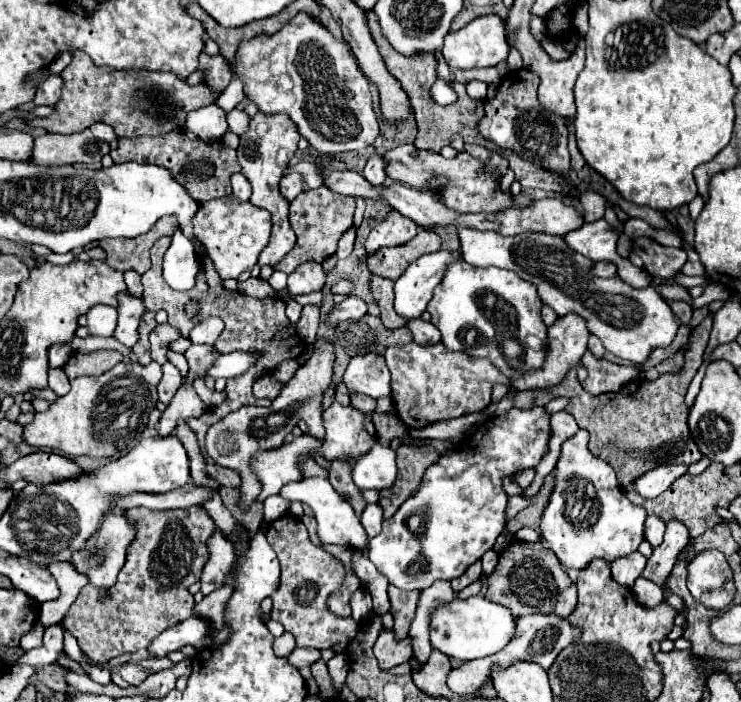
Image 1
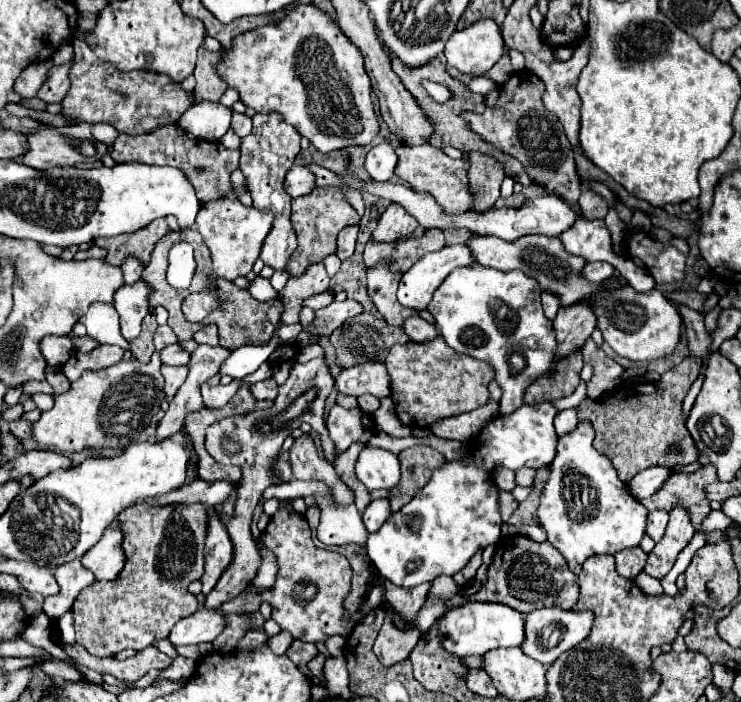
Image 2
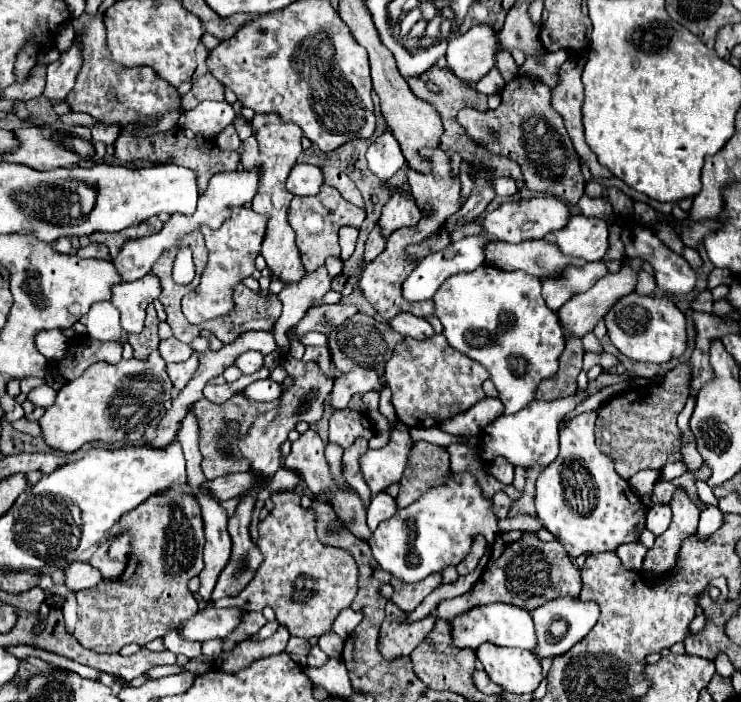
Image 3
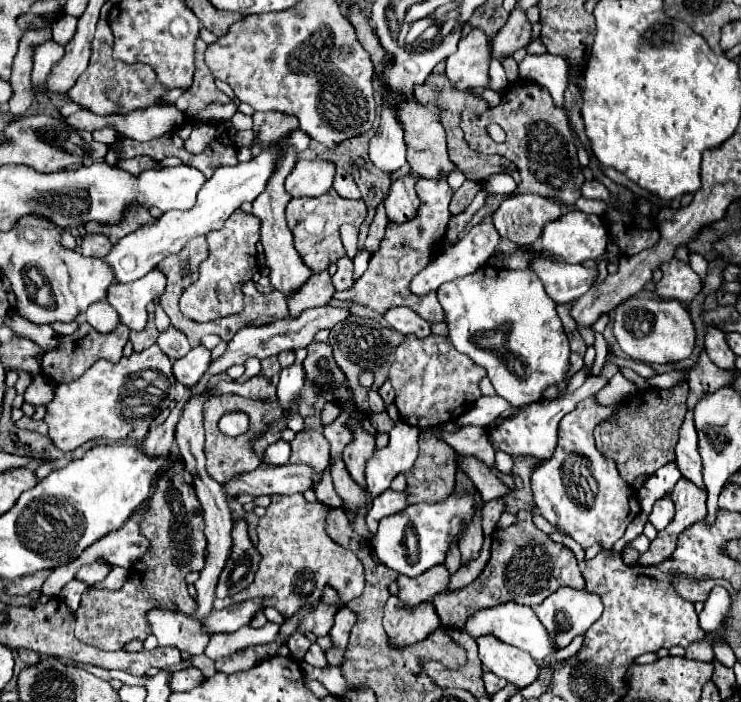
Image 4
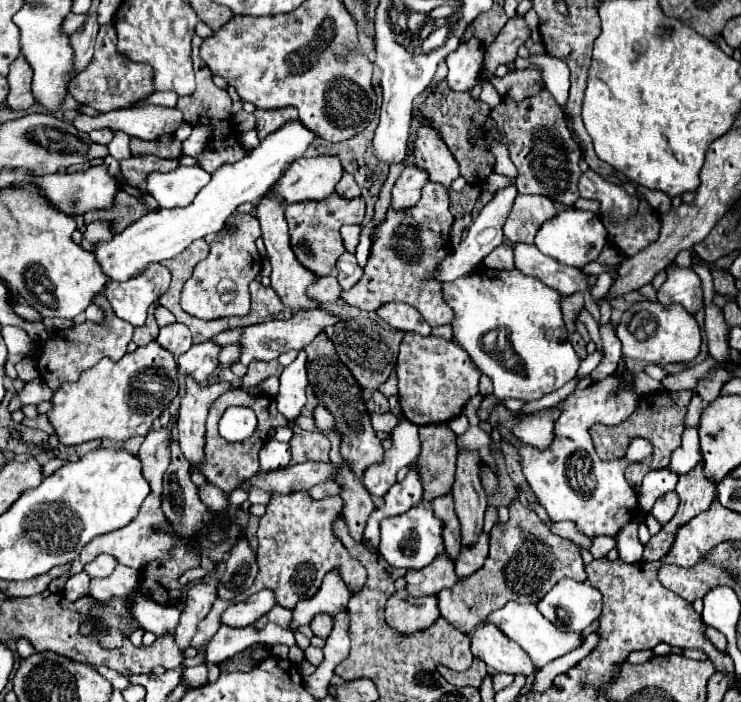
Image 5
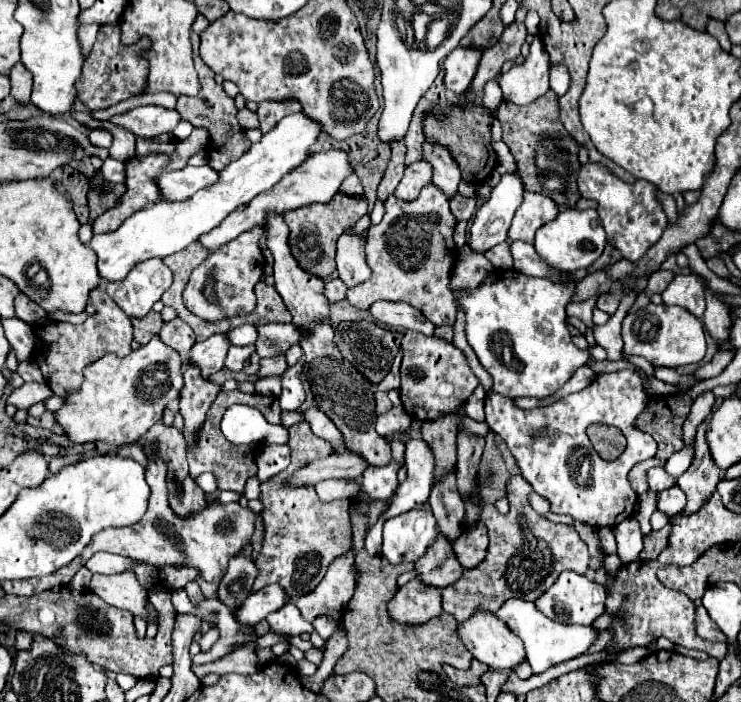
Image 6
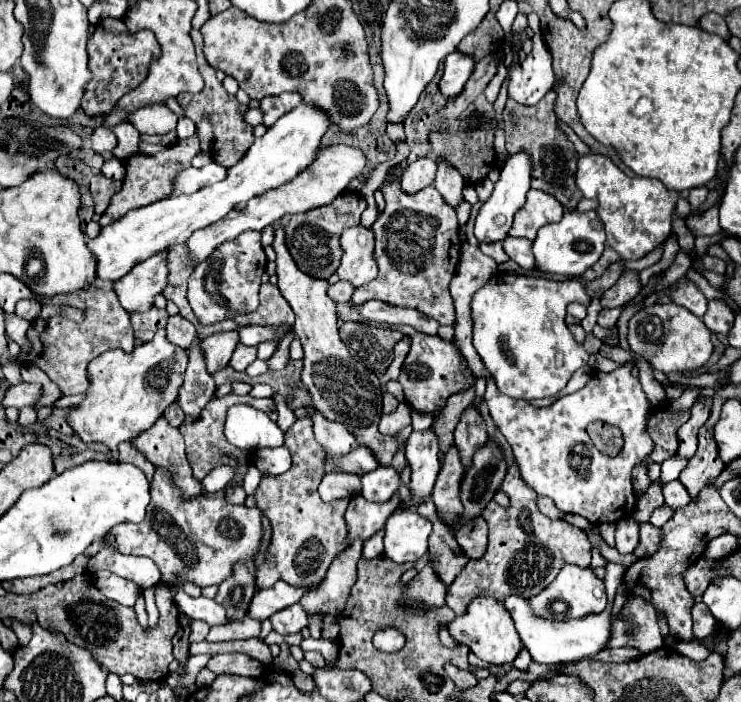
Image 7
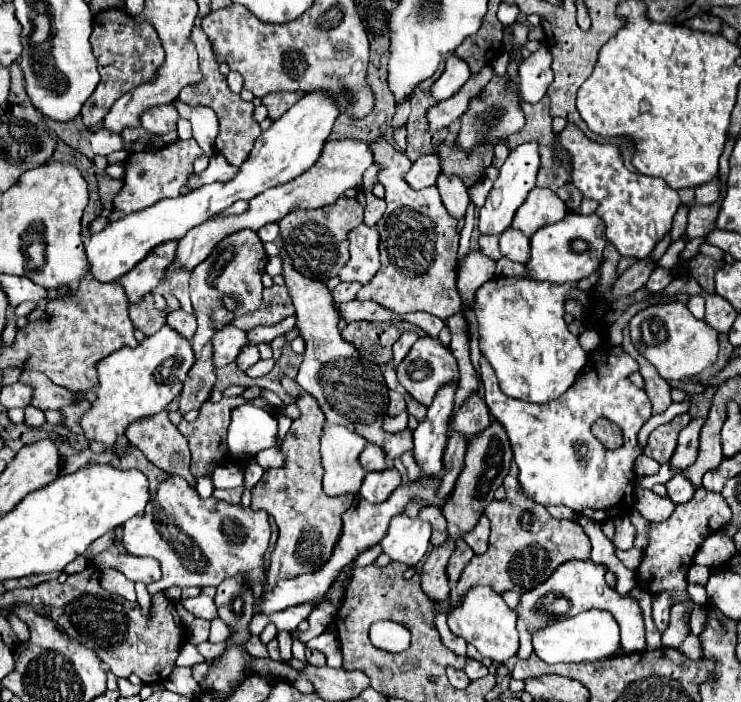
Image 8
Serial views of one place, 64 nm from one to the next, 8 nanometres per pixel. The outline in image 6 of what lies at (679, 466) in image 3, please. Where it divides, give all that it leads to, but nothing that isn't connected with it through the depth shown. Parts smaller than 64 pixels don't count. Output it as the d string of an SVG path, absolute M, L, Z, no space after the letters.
M650 468L648 470L648 490L650 492L662 492L664 488L670 488L676 484L676 478L672 478L664 468Z

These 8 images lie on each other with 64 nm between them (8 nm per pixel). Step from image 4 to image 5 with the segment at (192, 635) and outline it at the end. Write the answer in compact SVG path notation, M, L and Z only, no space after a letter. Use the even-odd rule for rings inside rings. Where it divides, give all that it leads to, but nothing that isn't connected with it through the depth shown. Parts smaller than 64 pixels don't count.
M294 492L288 496L272 494L270 504L266 506L266 514L260 518L258 526L260 572L250 590L244 594L256 594L268 588L274 592L278 606L292 610L298 604L298 600L312 598L318 592L324 574L336 570L352 594L360 592L360 588L366 582L366 568L356 558L352 558L344 546L340 546L340 540L336 540L336 536L332 536L332 520L336 518L336 512L342 512L342 504L344 502L340 500L340 496L312 500L306 492ZM242 593L238 594L229 603L217 599L206 618L198 624L197 633L190 640L190 646L196 648L196 650L202 650L202 646L206 646L206 642L210 642L220 627L220 616L224 610L226 610L229 604L237 602L242 602ZM140 596L134 604L132 614L144 630L156 634L158 638L164 634L176 636L176 626L180 620L180 610L176 606L160 606Z

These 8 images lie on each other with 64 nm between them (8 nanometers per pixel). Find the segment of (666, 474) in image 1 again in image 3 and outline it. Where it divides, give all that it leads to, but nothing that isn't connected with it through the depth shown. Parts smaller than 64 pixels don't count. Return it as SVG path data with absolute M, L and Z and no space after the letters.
M642 470L638 474L634 474L628 484L632 486L632 490L638 496L648 496L654 488L654 484L660 480L660 470Z

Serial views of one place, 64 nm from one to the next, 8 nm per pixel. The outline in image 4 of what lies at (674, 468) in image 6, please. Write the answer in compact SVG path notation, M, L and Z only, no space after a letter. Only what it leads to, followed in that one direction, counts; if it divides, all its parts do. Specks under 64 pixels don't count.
M688 408L682 428L680 428L680 442L676 446L676 464L688 480L692 480L700 489L706 489L702 482L702 458L698 454L698 436L692 424L692 410Z

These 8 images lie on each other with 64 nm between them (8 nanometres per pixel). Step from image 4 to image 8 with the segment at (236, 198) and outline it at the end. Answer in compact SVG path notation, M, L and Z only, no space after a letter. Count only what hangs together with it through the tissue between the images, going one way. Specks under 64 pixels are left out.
M322 92L306 94L276 122L272 122L272 126L264 134L256 138L252 152L238 166L238 174L232 180L220 184L208 184L188 194L182 194L178 198L160 200L150 208L132 212L116 222L110 222L102 232L94 234L86 246L90 274L98 282L114 282L120 276L124 276L128 270L132 270L140 260L144 260L150 250L154 250L164 242L184 238L188 230L220 214L236 200L252 200L256 194L264 192L266 188L286 184L292 178L300 176L318 160L338 114L340 112L330 96L324 96Z

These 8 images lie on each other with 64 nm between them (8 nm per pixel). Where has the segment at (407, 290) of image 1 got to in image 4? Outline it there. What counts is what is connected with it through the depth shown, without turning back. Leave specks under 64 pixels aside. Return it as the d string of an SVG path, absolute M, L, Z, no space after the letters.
M492 216L484 218L484 222L480 226L474 226L462 240L458 240L456 244L440 250L428 264L426 268L422 268L410 282L410 292L416 294L416 296L426 296L428 292L436 292L440 284L448 282L448 280L454 280L454 278L460 278L460 276L468 276L472 272L476 272L478 268L482 268L492 252L498 248L498 240L500 236L496 236L496 228L492 228Z

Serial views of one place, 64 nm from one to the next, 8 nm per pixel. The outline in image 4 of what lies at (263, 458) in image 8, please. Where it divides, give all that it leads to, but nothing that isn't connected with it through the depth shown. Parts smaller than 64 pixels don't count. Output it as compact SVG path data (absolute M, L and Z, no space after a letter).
M280 440L280 442L272 444L272 446L268 446L264 458L266 458L264 462L268 462L268 466L282 466L282 464L286 464L288 458L290 458L290 444Z

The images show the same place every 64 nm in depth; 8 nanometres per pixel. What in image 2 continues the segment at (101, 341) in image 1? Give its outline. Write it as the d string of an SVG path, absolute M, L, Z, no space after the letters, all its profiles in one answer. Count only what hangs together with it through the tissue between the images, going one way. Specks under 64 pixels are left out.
M88 335L83 337L75 337L71 340L74 348L82 353L90 352L91 350L100 345L98 341L96 341Z

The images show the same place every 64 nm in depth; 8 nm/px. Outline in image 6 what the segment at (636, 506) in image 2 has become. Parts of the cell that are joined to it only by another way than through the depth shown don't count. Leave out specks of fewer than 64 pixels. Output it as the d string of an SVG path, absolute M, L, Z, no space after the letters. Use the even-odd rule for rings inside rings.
M616 372L600 374L588 388L534 410L520 410L510 398L490 390L486 394L484 410L486 424L508 444L524 480L536 494L550 502L550 512L572 516L590 528L614 528L614 524L620 524L636 512L638 496L626 478L630 468L656 454L656 442L652 436L634 426L644 404L646 394L642 390L640 374ZM592 422L612 424L624 432L628 446L620 458L608 462L594 452L586 436L586 428Z

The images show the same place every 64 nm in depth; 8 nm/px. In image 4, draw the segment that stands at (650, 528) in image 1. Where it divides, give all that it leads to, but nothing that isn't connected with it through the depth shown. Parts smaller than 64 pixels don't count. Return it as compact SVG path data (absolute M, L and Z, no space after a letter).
M664 496L664 498L656 500L654 510L652 510L652 514L648 516L648 522L660 532L660 530L664 530L664 528L672 522L672 512L674 512L672 500L668 500L668 496Z

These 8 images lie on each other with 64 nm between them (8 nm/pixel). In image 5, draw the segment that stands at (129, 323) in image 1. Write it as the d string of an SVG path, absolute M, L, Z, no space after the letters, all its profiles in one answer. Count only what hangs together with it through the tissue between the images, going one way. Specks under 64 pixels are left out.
M152 264L152 268L136 280L110 282L104 288L104 294L118 318L128 320L132 326L144 326L148 306L168 290L168 282L170 272L160 264Z

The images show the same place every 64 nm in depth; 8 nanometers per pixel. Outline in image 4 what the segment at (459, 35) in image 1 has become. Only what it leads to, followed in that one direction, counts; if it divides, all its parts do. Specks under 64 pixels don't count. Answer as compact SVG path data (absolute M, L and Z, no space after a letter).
M474 28L468 36L460 38L456 52L446 58L446 76L460 90L466 90L466 88L470 88L470 90L484 88L488 84L488 64L490 64L490 58L492 58L490 38L480 28Z

